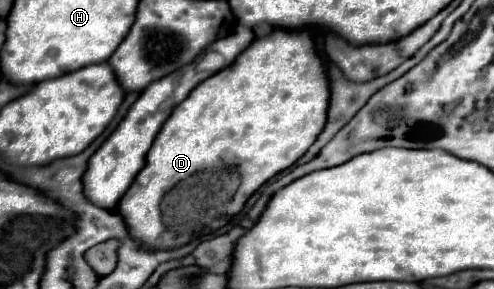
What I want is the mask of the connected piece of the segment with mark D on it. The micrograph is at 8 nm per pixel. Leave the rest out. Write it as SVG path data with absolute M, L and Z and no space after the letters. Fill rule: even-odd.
M274 29L272 35L256 39L234 65L200 83L162 125L146 155L144 169L116 207L128 233L144 251L166 251L224 227L260 185L308 151L326 123L326 109L328 79L310 31Z

